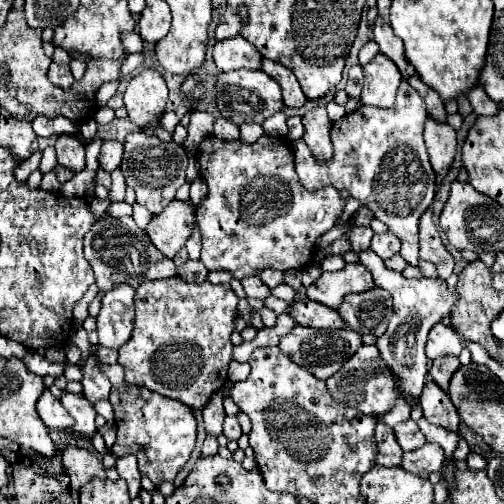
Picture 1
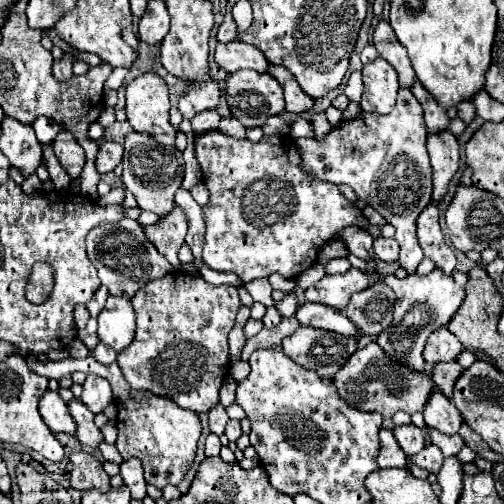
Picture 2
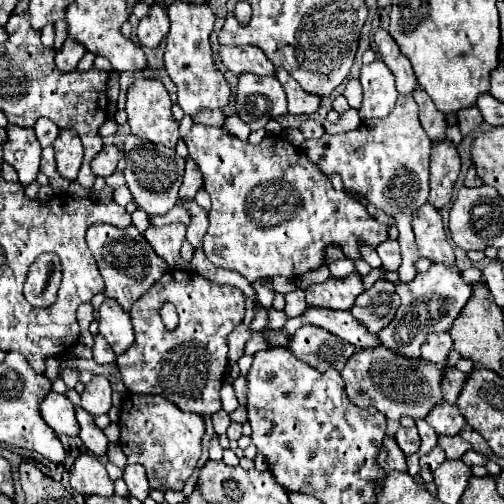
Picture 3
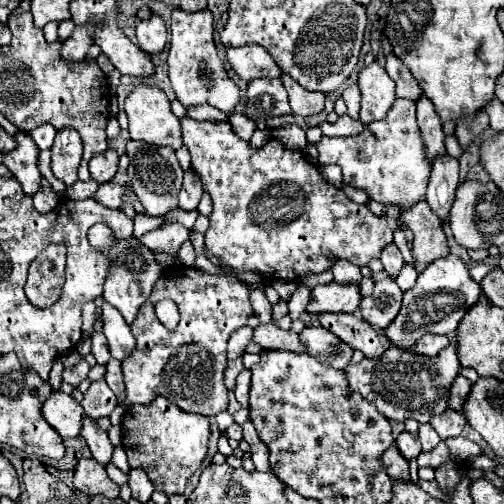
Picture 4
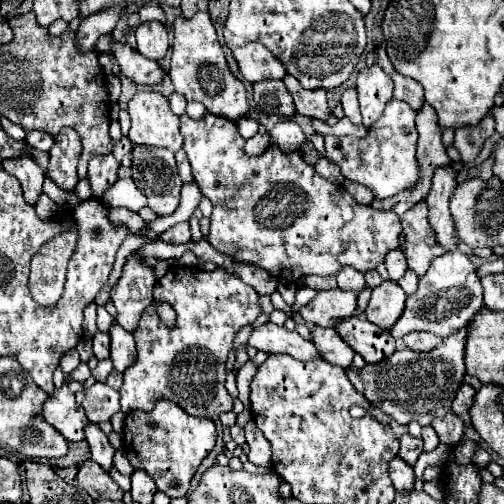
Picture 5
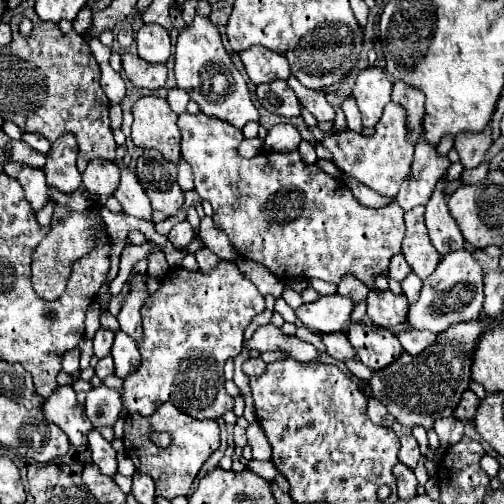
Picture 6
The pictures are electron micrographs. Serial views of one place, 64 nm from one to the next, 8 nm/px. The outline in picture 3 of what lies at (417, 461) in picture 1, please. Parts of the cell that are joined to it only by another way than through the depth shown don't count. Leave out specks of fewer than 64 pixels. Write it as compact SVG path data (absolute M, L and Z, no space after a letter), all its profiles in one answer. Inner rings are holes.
M434 446L428 454L420 456L420 466L422 466L422 468L428 468L430 472L434 472L444 460L446 460L446 458L444 458L444 450L438 448L438 446Z

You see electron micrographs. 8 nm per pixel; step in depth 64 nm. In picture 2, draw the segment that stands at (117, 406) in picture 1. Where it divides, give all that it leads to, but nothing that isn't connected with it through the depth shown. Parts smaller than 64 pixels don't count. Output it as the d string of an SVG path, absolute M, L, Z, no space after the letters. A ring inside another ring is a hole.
M34 355L28 356L26 361L31 371L48 379L60 380L68 374L81 371L86 374L92 372L110 380L112 392L114 392L114 404L118 408L116 448L118 448L118 452L124 460L136 456L142 462L144 478L146 478L148 484L154 484L160 490L166 484L176 486L182 480L182 476L186 474L186 470L192 466L194 456L196 456L196 444L198 444L198 438L200 438L200 432L202 432L200 418L192 410L184 410L174 400L156 396L152 392L134 390L132 386L126 384L122 370L116 362L104 366L92 356L84 359L68 357L60 361L42 362Z

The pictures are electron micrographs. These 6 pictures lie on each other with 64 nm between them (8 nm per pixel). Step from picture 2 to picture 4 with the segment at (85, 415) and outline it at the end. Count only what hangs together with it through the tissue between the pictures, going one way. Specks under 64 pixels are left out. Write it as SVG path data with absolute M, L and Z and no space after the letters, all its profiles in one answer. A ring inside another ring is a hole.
M88 416L82 418L82 424L84 426L82 426L80 436L86 440L86 444L88 444L90 452L92 452L92 458L106 466L110 462L110 456L112 456L112 450L114 450L114 446L108 440L108 434Z

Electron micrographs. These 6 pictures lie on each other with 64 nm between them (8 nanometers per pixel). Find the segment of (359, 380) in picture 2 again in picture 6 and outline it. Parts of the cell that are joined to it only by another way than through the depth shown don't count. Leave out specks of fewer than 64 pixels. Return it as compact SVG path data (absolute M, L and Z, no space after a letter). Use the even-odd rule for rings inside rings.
M478 320L472 324L456 324L456 328L442 332L436 344L428 346L424 352L416 356L402 352L390 366L372 372L372 378L368 380L370 396L380 400L402 426L412 428L414 424L420 424L426 430L432 428L436 418L452 416L464 388L468 388L476 336L488 326L488 322Z

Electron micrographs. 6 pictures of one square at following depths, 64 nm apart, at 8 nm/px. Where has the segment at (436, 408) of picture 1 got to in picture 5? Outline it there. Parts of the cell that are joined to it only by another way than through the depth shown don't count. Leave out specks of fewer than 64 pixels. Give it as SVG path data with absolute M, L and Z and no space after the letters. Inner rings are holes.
M448 412L444 418L432 420L430 426L440 436L440 442L444 442L448 446L458 444L462 438L462 432L464 432L464 420L460 416L456 416L454 412Z

